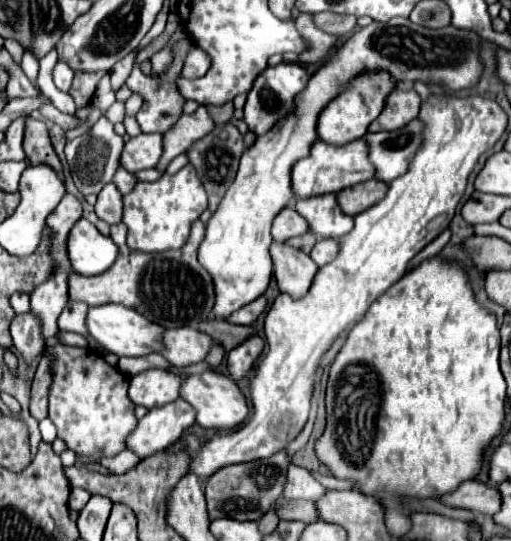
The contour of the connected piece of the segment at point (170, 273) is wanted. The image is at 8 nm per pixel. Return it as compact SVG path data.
M196 220L190 230L188 242L178 250L168 252L138 252L130 250L126 244L126 226L114 224L110 228L110 238L118 244L120 256L118 262L106 270L106 274L98 276L70 276L70 298L82 300L88 306L118 302L128 308L138 310L152 322L164 328L178 328L178 326L194 326L206 318L210 318L210 310L214 306L214 288L210 276L196 260L196 250L204 238L204 224Z

